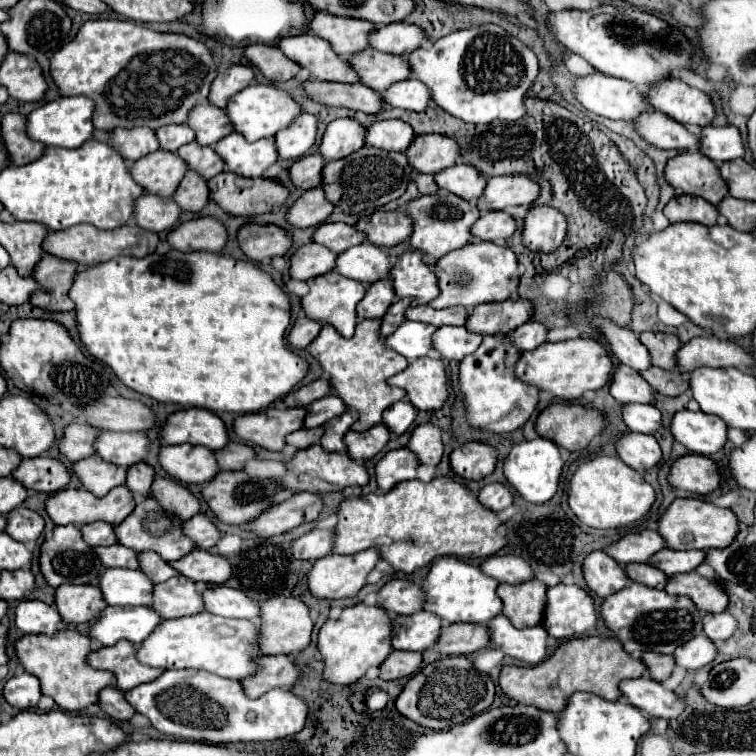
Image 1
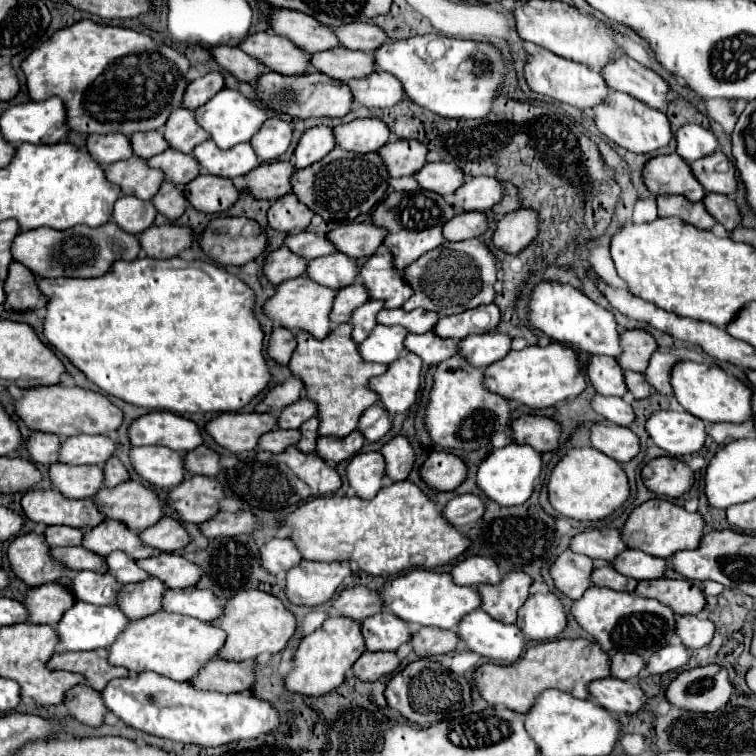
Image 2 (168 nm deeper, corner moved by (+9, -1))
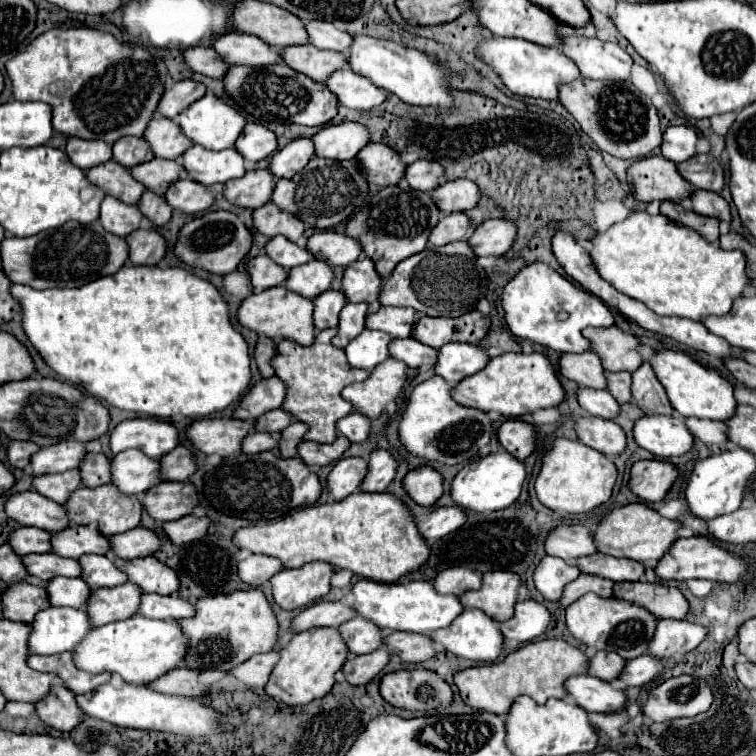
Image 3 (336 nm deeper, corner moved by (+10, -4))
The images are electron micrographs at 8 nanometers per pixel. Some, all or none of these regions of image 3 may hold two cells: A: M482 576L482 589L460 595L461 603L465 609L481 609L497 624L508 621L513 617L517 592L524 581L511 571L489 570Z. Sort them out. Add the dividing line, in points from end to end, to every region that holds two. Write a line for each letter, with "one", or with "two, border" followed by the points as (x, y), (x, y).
A: one

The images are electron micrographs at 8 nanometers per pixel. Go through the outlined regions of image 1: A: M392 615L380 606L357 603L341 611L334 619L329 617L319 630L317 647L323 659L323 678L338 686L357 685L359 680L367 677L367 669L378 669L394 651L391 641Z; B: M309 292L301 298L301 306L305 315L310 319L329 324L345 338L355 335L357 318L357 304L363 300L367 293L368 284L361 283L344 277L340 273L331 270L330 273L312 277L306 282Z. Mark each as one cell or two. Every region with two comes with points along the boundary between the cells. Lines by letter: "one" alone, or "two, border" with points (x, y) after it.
A: one
B: one

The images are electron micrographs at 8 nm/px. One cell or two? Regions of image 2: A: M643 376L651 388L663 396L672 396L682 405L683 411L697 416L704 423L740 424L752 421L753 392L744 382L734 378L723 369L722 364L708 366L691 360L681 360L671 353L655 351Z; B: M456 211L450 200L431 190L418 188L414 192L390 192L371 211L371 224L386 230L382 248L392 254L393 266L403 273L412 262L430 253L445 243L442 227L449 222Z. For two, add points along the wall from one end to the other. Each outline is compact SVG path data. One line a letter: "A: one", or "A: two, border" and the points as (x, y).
A: two, border (679, 359), (669, 372), (672, 395)
B: one

